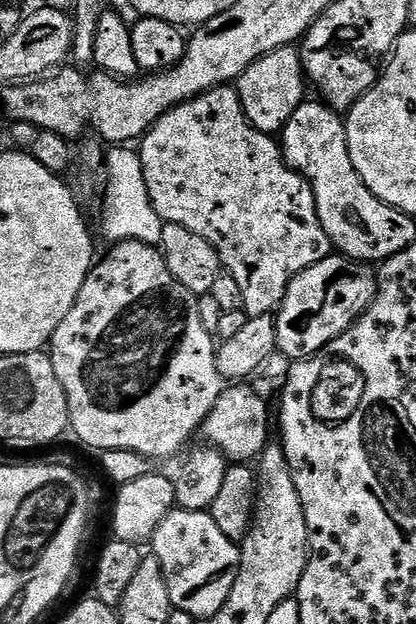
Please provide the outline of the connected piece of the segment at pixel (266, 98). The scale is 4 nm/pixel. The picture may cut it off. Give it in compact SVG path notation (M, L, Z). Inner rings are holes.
M288 46L257 58L257 62L249 66L249 70L240 74L237 91L251 125L268 134L279 134L289 122L293 110L297 110L297 106L304 103L303 84L305 85L305 73L300 49Z

